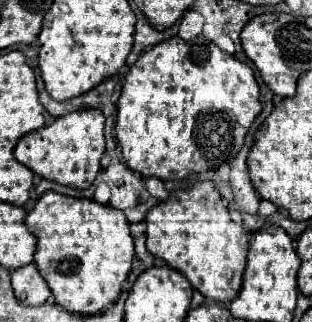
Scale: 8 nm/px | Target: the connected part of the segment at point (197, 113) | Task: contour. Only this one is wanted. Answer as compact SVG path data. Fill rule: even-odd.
M174 36L152 46L132 64L118 102L114 130L122 144L124 162L130 170L144 178L156 176L160 180L184 180L190 174L216 170L222 162L230 162L244 146L244 138L260 110L260 86L250 66L222 52L204 36L192 40Z

